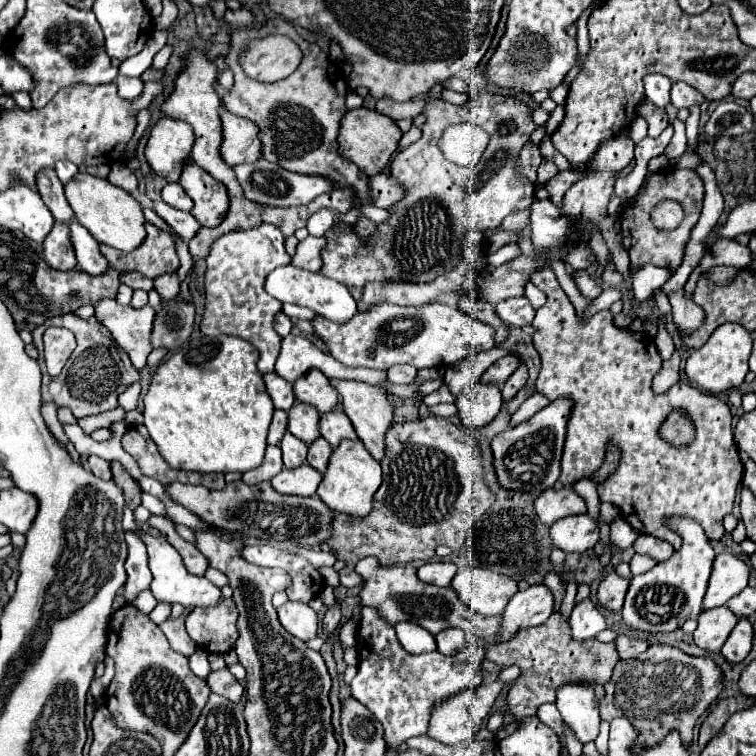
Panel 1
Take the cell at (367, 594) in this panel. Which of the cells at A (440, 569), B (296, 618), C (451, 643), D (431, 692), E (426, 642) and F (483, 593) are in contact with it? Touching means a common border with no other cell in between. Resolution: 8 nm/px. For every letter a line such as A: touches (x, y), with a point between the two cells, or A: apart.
A: touches (427, 582)
B: apart
C: touches (449, 628)
D: touches (378, 614)
E: touches (417, 625)
F: touches (458, 597)

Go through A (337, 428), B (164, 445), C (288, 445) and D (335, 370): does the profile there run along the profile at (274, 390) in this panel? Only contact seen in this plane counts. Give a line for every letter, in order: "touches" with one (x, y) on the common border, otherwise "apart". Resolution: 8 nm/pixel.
A: apart
B: touches (267, 392)
C: apart
D: touches (282, 377)

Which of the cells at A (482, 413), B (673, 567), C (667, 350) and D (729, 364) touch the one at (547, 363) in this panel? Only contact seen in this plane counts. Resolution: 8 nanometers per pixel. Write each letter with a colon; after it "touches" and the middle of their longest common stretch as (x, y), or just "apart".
A: apart
B: touches (679, 534)
C: touches (657, 348)
D: touches (702, 389)

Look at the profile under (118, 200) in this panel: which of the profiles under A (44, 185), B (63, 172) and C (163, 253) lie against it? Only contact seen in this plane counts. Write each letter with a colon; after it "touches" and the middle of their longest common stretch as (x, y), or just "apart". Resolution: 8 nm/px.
A: touches (68, 201)
B: touches (72, 178)
C: touches (131, 250)

